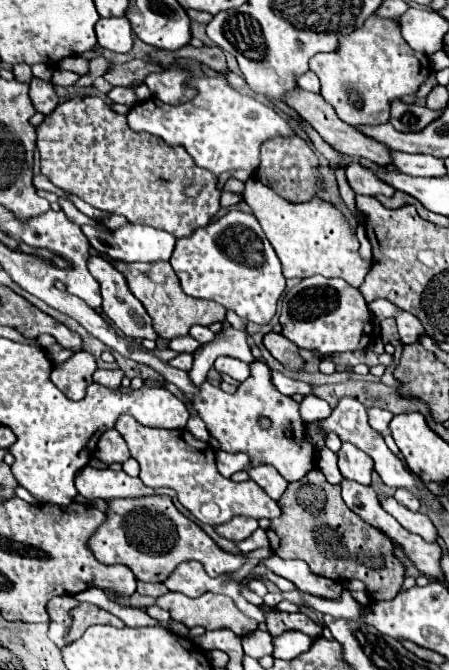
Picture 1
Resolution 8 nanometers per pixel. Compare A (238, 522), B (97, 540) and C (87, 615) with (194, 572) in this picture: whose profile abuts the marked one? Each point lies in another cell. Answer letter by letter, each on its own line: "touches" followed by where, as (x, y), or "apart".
A: apart
B: touches (202, 566)
C: apart

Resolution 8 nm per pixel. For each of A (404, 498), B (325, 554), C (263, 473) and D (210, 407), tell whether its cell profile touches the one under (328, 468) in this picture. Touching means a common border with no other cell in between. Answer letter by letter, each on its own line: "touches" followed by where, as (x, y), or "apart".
A: apart
B: touches (325, 477)
C: apart
D: touches (314, 458)

